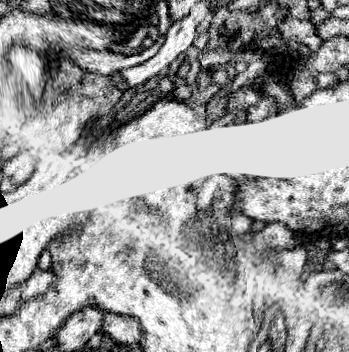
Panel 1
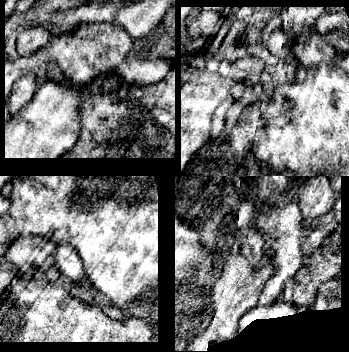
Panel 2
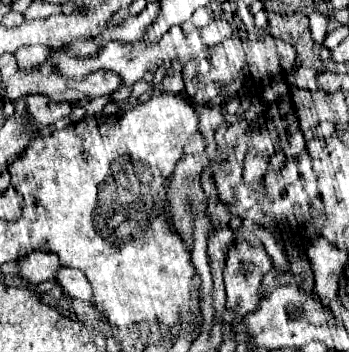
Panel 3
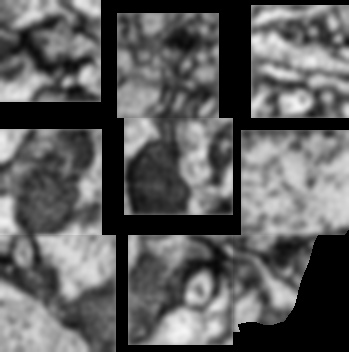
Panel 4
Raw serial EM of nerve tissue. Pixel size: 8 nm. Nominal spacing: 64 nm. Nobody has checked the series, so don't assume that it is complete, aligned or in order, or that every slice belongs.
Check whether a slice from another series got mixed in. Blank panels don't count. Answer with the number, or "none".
none

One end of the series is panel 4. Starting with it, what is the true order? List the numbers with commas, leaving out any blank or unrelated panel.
4, 2, 1, 3

